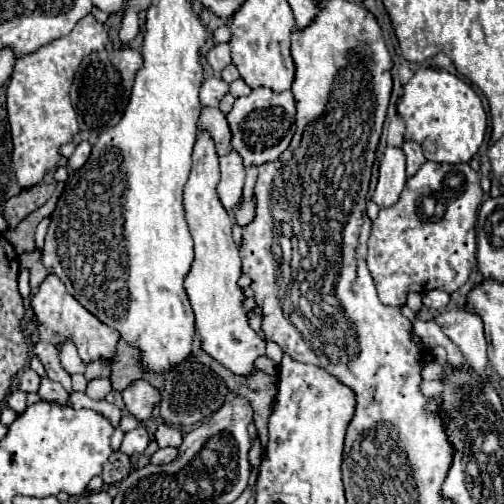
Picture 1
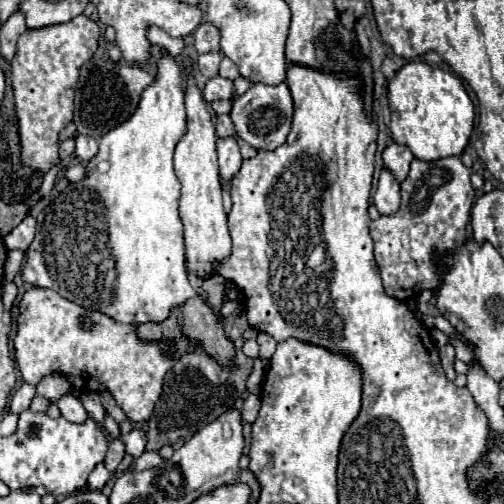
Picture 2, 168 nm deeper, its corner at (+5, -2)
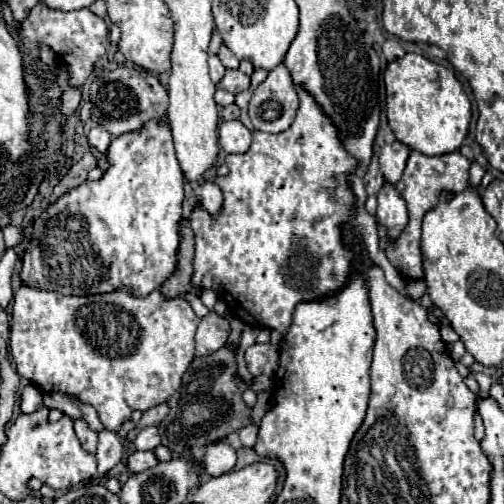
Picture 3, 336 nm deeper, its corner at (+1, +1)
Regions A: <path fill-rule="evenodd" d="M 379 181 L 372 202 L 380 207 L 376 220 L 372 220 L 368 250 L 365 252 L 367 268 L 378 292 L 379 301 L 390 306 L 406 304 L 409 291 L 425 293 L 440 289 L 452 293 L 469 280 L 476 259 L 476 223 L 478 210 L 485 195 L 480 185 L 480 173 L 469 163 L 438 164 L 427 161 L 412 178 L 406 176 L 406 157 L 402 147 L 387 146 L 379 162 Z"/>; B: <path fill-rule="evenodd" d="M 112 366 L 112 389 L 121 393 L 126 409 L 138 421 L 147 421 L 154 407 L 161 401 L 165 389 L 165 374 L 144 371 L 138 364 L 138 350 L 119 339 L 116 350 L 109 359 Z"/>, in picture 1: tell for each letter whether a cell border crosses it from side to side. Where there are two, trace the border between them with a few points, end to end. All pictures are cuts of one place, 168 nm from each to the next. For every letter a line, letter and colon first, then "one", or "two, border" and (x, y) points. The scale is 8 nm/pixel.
A: two, border (408, 178), (398, 198), (391, 205), (380, 208)
B: two, border (119, 392), (133, 381), (144, 379), (160, 393)

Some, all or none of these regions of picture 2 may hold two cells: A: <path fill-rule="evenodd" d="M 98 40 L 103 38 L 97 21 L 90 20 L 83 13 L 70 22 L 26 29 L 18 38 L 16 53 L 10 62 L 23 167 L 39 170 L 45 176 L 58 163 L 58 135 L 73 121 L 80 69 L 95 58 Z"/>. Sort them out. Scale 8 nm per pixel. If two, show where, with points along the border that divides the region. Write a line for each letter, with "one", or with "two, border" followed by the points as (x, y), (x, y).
A: one

